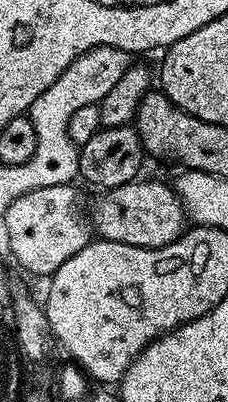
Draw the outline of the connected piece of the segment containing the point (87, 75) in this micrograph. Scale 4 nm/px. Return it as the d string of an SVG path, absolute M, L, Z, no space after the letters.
M92 47L90 51L83 52L42 95L35 97L28 109L29 120L35 125L35 154L41 155L41 159L45 159L45 155L57 155L57 159L65 159L65 155L69 155L65 147L73 144L69 136L71 116L83 109L83 105L100 104L103 96L111 93L115 81L127 73L130 65L130 52L118 47Z

